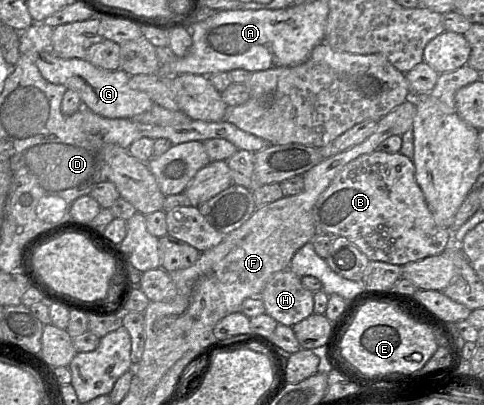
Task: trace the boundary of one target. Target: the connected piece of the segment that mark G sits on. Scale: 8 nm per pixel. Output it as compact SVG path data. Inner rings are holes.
M42 51L37 55L36 65L47 81L77 91L84 107L105 118L133 118L148 111L154 104L149 95L129 85L130 76L122 69L103 70L86 59L62 59L48 51Z

